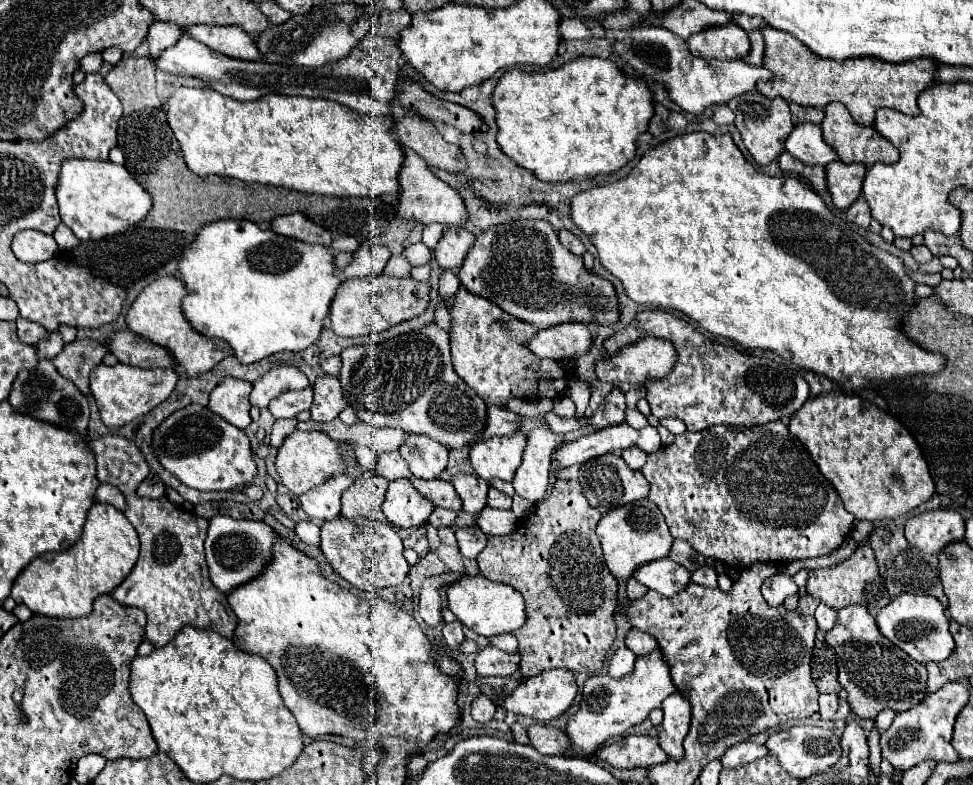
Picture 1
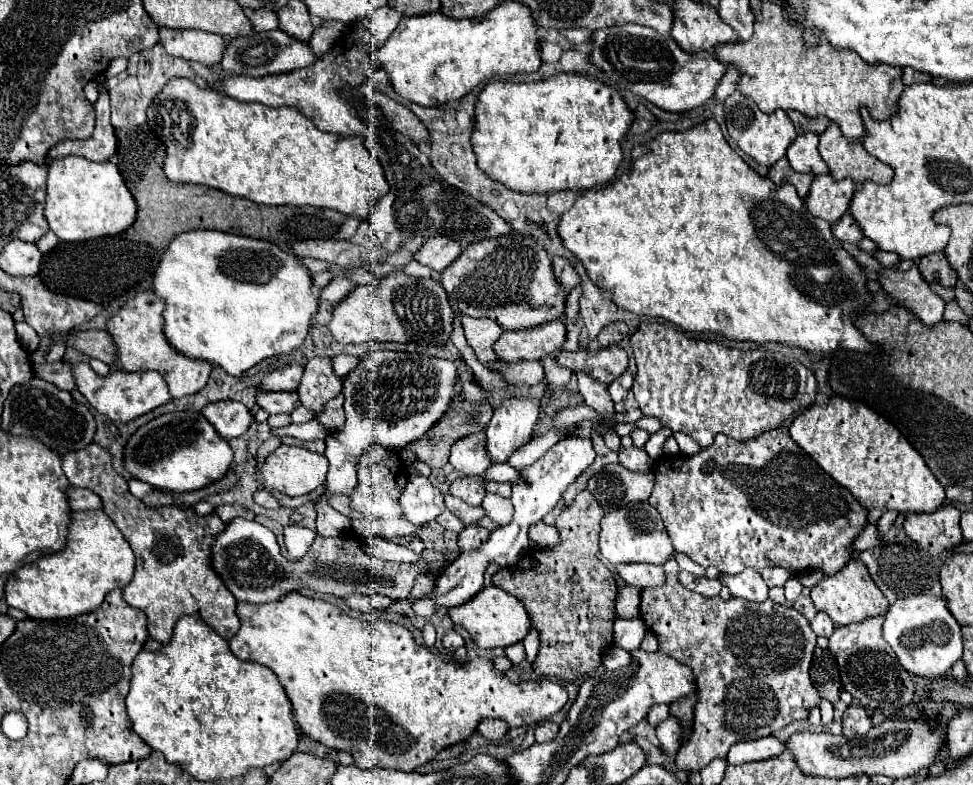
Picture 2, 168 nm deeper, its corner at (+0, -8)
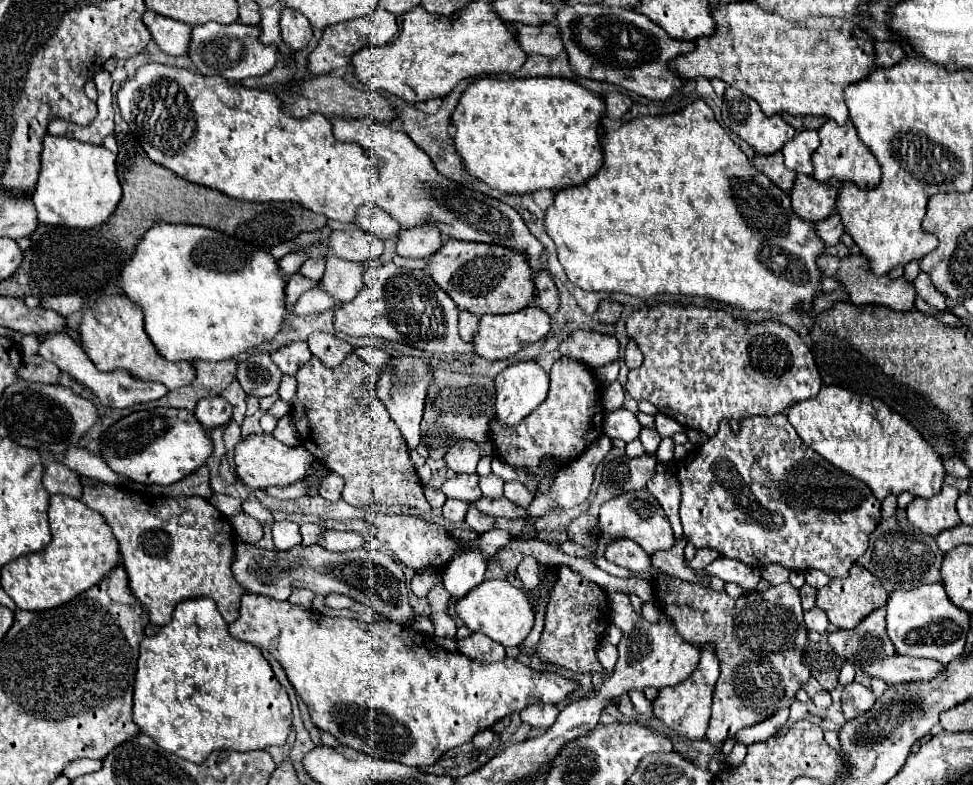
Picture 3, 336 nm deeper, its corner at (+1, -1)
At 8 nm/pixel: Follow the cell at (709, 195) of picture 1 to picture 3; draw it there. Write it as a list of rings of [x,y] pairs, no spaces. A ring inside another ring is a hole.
[[[697,99],[689,103],[679,113],[669,115],[657,115],[657,117],[635,117],[627,123],[623,123],[615,131],[605,131],[601,135],[601,149],[603,149],[603,167],[583,185],[559,189],[555,193],[555,201],[551,207],[547,207],[545,213],[545,231],[557,245],[559,263],[563,265],[567,279],[581,287],[583,291],[621,291],[629,295],[637,295],[641,299],[647,299],[657,293],[669,293],[669,295],[699,295],[707,299],[717,299],[719,303],[729,303],[735,307],[741,307],[745,311],[755,309],[767,309],[775,313],[795,311],[799,305],[809,311],[813,297],[821,293],[821,273],[817,273],[817,253],[825,251],[825,245],[817,241],[817,235],[813,233],[811,221],[797,221],[793,217],[789,195],[777,189],[769,177],[765,177],[761,171],[753,169],[751,161],[745,157],[745,153],[731,141],[731,137],[725,133],[725,129],[715,121],[715,115],[711,107]]]

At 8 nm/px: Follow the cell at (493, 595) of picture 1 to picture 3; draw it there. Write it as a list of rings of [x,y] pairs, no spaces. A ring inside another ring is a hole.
[[[483,581],[463,599],[459,599],[455,609],[473,633],[483,633],[507,647],[519,647],[533,629],[533,607],[527,595],[521,589],[513,587],[509,581]]]

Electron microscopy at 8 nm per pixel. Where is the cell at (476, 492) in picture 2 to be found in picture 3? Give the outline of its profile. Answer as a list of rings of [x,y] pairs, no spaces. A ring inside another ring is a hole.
[[[455,475],[455,477],[447,479],[441,489],[451,499],[461,499],[465,503],[473,503],[479,497],[483,497],[477,479],[479,479],[479,475]]]

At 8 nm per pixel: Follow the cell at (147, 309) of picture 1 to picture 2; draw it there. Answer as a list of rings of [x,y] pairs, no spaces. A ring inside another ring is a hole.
[[[154,290],[140,292],[138,296],[128,300],[126,306],[122,306],[122,310],[118,314],[114,314],[114,318],[108,322],[108,332],[112,334],[114,344],[118,346],[118,360],[120,360],[122,370],[130,370],[130,372],[156,370],[168,382],[172,398],[182,398],[182,396],[196,394],[198,390],[202,390],[206,386],[210,372],[212,372],[212,364],[206,360],[188,358],[168,342],[168,338],[162,330],[164,328],[164,308],[166,308],[164,300],[160,296],[156,296]]]

